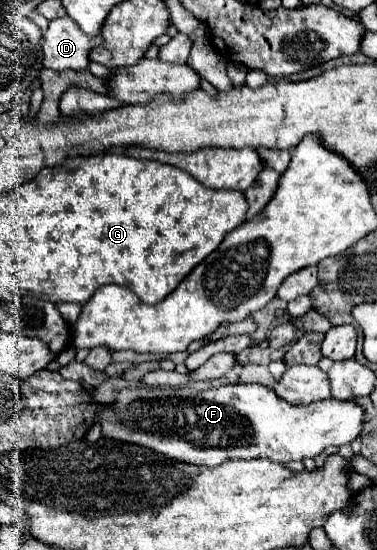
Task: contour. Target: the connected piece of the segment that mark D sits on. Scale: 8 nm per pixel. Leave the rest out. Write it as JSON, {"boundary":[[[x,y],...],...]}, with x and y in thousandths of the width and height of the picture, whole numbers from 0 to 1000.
{"boundary":[[[183,31],[130,38],[109,67],[114,118],[146,129],[220,129],[236,118],[236,93],[268,82],[268,64],[225,64]]]}

